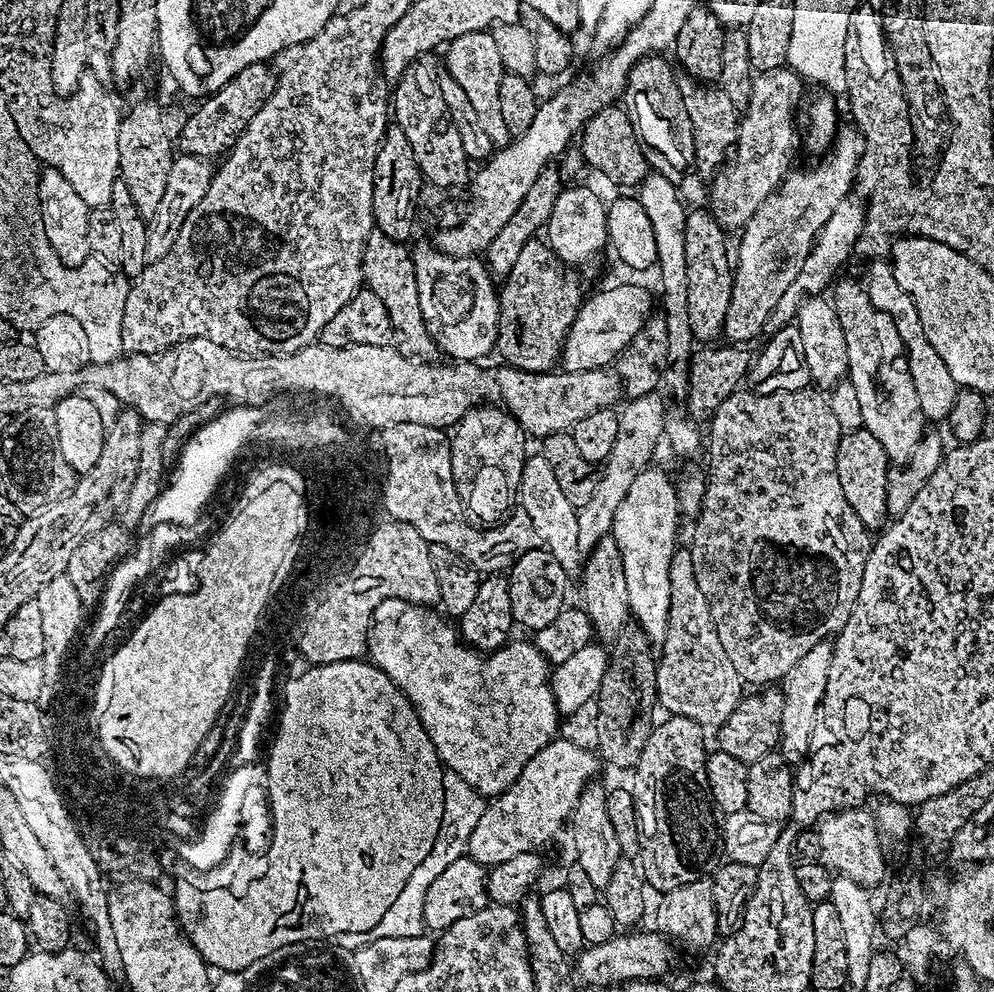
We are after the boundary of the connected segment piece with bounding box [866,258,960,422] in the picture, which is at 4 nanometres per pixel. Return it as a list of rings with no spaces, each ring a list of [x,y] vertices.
[[[878,258],[871,261],[868,270],[868,280],[866,287],[869,296],[874,304],[880,310],[893,316],[898,332],[903,340],[905,353],[908,357],[909,370],[918,392],[920,406],[922,406],[924,417],[927,421],[949,419],[952,414],[954,402],[960,391],[959,384],[954,382],[945,362],[939,357],[938,352],[929,342],[924,328],[922,328],[921,319],[918,318],[917,306],[913,299],[903,290],[894,278],[891,263],[885,259]]]

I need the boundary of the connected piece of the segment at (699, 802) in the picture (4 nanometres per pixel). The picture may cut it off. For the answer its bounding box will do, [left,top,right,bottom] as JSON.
[634,715,724,894]

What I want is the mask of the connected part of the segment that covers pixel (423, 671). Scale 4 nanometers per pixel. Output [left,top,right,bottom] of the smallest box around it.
[367,598,562,798]

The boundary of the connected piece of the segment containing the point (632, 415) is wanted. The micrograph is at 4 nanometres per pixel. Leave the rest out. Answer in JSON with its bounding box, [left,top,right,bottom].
[577,391,668,554]

